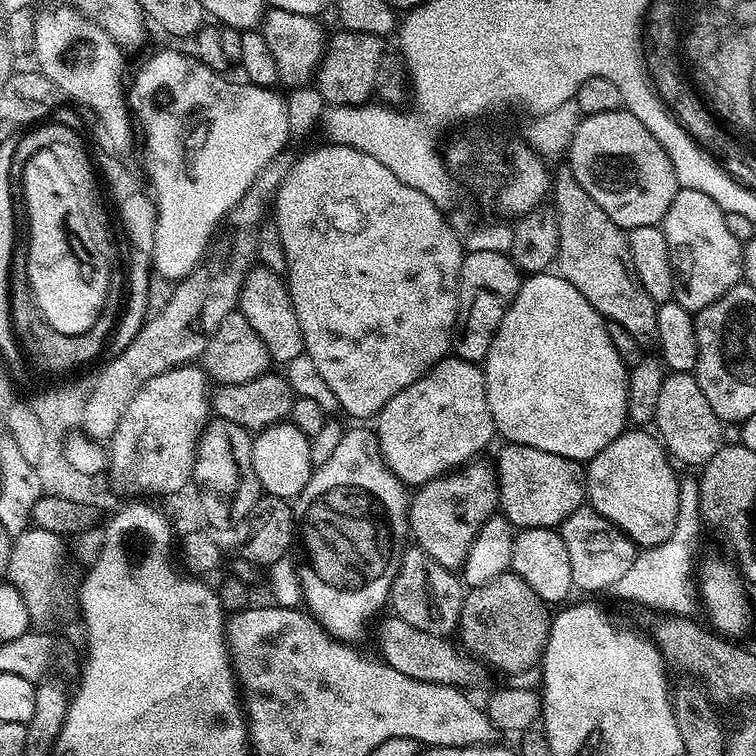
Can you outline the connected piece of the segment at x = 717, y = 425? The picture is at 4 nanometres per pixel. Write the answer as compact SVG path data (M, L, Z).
M668 372L665 375L662 391L658 393L654 428L669 455L684 464L703 466L710 462L710 458L718 454L726 440L725 425L718 418L718 414L714 414L706 394L702 394L702 386L698 386L695 375L690 372Z

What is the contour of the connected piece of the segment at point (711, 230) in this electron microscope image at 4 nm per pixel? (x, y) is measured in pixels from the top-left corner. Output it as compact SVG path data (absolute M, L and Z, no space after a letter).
M680 188L662 221L676 278L674 300L693 314L710 306L710 302L718 302L722 294L741 283L744 274L744 249L740 240L730 234L724 213L714 198L706 198L699 190Z

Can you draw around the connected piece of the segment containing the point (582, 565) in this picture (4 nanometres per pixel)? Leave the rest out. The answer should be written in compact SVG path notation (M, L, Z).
M590 506L574 510L570 518L566 518L558 526L562 542L566 542L566 550L570 553L570 574L572 587L584 592L600 592L603 588L615 589L618 578L630 570L634 558L638 555L637 545L614 522L602 518Z

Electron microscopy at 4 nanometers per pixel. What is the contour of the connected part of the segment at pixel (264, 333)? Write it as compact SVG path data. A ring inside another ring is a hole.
M263 266L253 267L244 279L244 286L240 291L238 310L258 330L258 338L266 342L269 361L288 364L305 355L302 326L298 326L298 314L294 314L292 299L288 293L285 279L274 274L269 268Z

